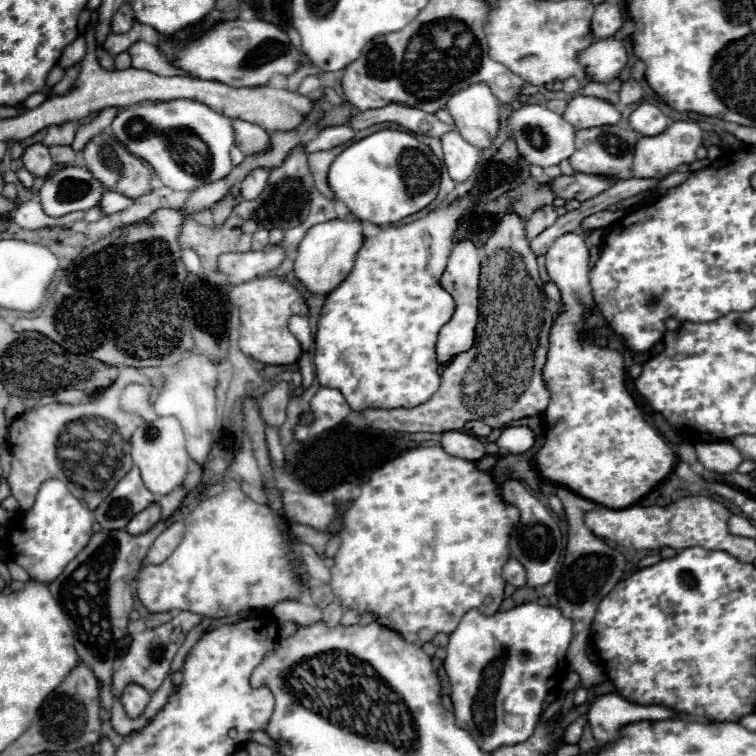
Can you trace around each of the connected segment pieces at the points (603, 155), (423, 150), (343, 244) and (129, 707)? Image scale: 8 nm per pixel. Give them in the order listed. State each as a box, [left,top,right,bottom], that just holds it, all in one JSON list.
[[568,125,638,179],[328,129,440,227],[294,219,364,293],[120,683,150,719]]

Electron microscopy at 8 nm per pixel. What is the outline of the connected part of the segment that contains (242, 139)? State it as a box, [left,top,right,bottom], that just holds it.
[230,119,272,167]

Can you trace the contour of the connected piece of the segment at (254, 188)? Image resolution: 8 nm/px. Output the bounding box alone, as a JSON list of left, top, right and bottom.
[242,169,268,199]

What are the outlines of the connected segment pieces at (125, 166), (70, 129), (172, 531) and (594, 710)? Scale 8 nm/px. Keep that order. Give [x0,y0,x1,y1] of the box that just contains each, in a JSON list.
[[82,131,152,199],[44,123,76,147],[146,521,184,563],[586,693,676,745]]

